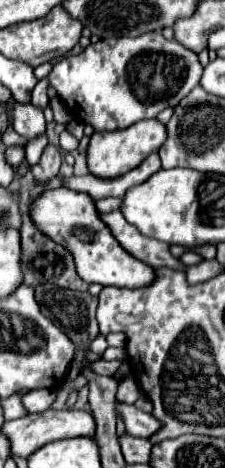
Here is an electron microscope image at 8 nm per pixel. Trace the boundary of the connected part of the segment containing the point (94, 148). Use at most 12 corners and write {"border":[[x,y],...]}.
{"border":[[159,119],[93,133],[89,171],[101,179],[139,167],[167,141]]}

